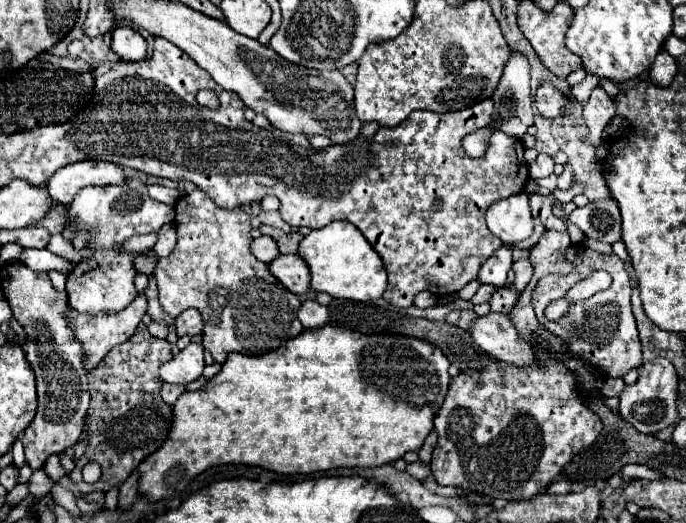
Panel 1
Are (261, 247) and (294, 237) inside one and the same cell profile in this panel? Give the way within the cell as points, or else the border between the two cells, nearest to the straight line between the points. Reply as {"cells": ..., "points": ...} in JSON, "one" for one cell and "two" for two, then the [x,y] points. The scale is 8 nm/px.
{"cells":"two","points":[[262,235],[269,235],[271,238],[273,238],[273,240],[275,240],[280,255]]}

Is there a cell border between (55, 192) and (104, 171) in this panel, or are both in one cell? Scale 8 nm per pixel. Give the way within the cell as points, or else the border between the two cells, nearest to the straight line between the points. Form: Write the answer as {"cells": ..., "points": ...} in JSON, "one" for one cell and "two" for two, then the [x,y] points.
{"cells":"one","points":[[76,173]]}

